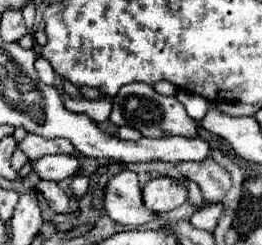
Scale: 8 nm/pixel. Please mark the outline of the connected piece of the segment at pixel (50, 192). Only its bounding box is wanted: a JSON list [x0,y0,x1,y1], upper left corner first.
[35,181,69,213]

